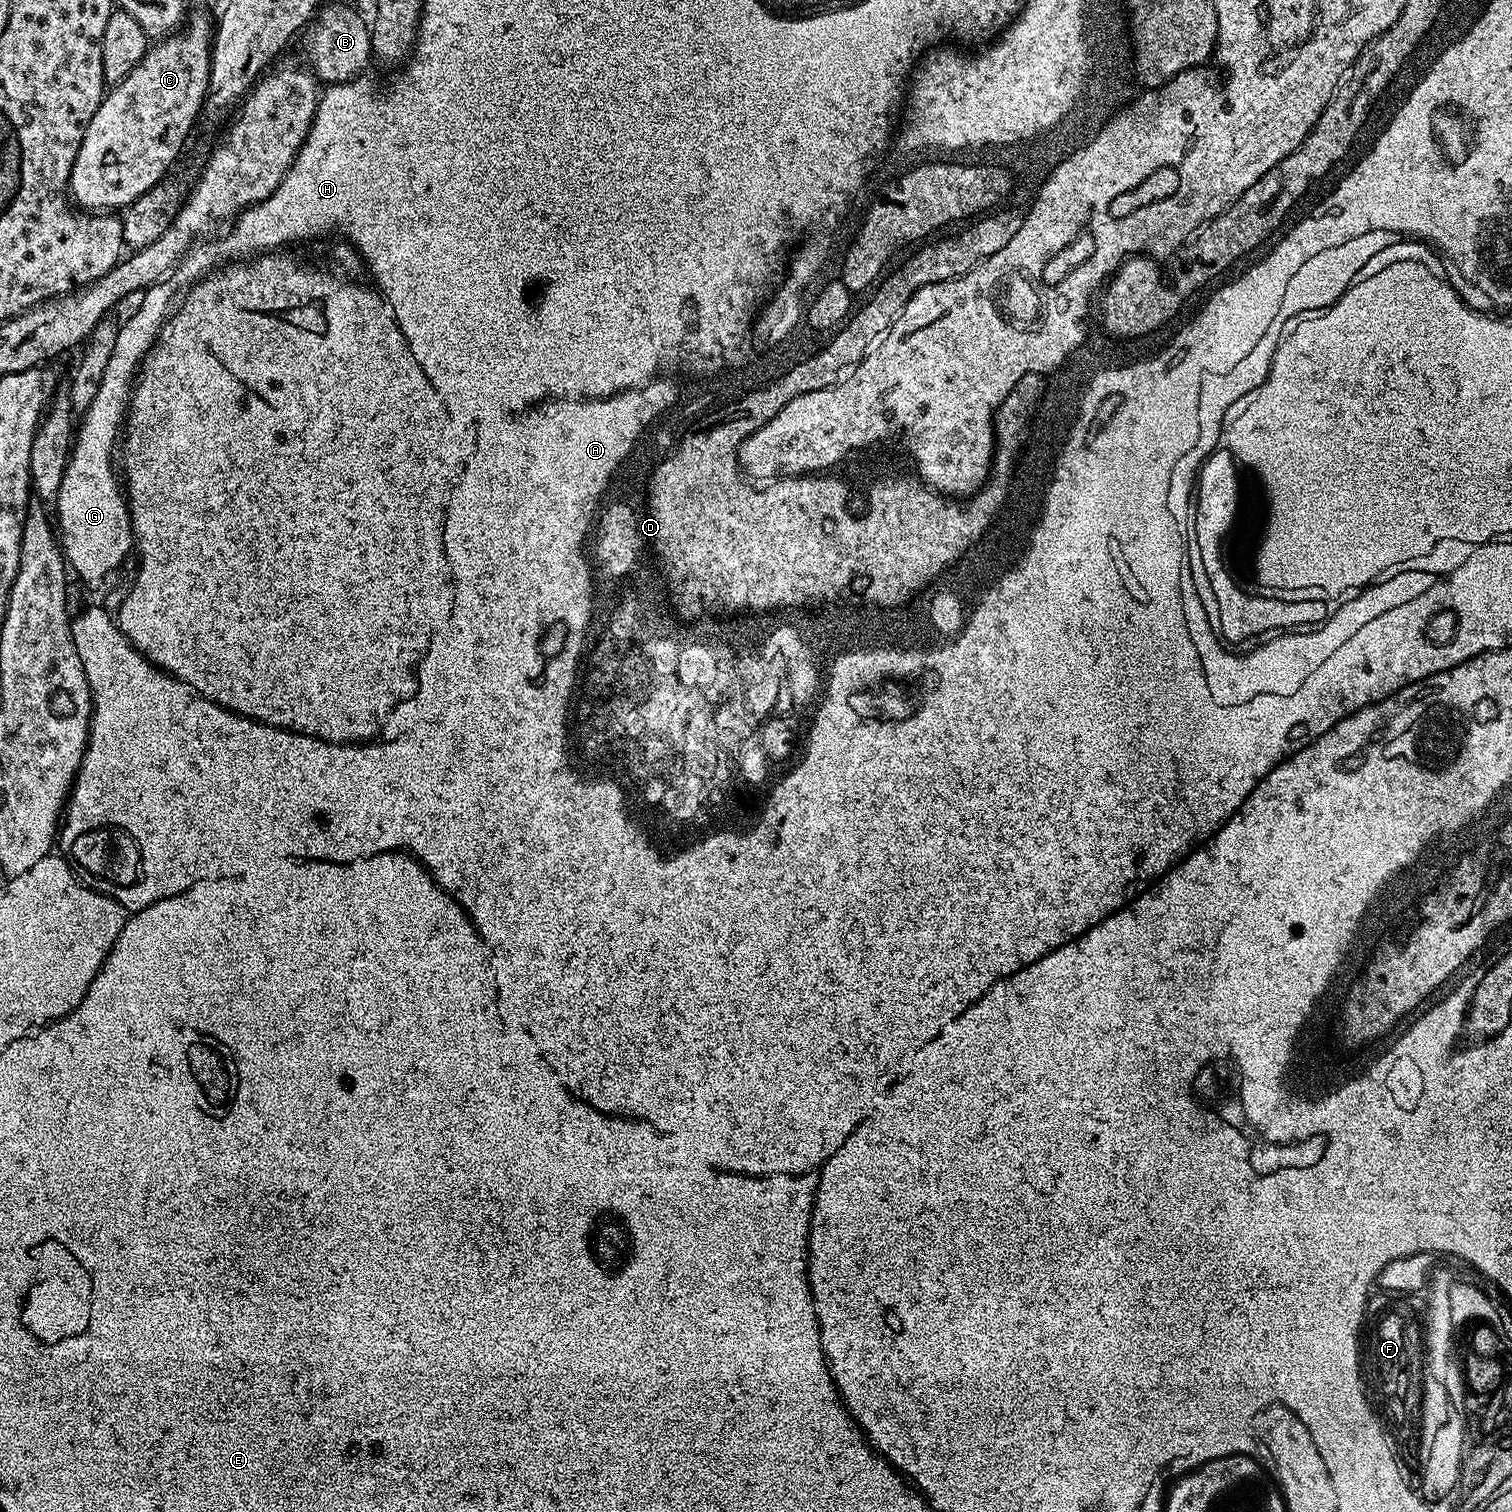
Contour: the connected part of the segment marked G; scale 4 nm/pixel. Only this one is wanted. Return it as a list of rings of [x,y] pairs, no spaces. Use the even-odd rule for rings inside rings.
[[[165,278],[145,288],[139,297],[140,305],[119,325],[114,350],[99,383],[98,394],[79,417],[68,464],[62,474],[54,503],[58,516],[58,538],[67,565],[86,582],[98,582],[106,577],[128,554],[131,555],[134,548],[126,492],[117,465],[116,468],[112,465],[112,451],[115,448],[117,451],[122,436],[128,415],[128,400],[132,396],[136,373],[140,371],[140,361],[148,357],[181,295],[179,282],[172,279]]]

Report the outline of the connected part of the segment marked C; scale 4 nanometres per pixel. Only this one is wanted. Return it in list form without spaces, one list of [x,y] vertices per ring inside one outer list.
[[[189,15],[187,19],[190,28],[185,30],[194,34],[188,34],[184,38],[170,35],[157,39],[149,47],[142,62],[138,62],[138,66],[134,66],[134,70],[130,70],[130,74],[126,74],[120,84],[107,89],[103,102],[98,110],[94,110],[94,118],[90,118],[90,126],[86,126],[82,146],[78,146],[78,154],[74,158],[68,179],[71,199],[81,209],[92,214],[108,214],[113,210],[127,208],[155,184],[161,183],[167,177],[164,175],[167,174],[168,167],[179,158],[196,119],[202,116],[204,99],[208,97],[214,37],[214,24],[206,24],[206,18]]]

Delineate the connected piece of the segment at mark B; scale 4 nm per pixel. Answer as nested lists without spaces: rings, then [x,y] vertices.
[[[344,4],[325,5],[305,34],[307,63],[321,83],[341,84],[355,79],[367,69],[365,67],[368,62],[373,59],[372,33],[367,19],[364,20],[358,11]]]

